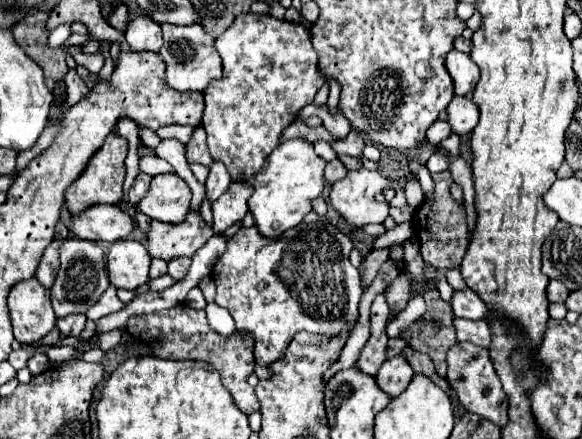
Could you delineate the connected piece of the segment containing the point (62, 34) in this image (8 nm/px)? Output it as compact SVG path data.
M61 24L61 26L57 26L57 28L49 34L49 38L47 38L47 46L49 46L49 48L57 48L57 46L61 46L61 44L69 38L69 34L71 34L69 24Z

